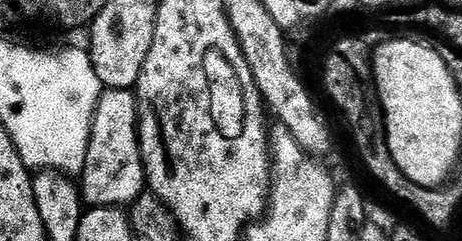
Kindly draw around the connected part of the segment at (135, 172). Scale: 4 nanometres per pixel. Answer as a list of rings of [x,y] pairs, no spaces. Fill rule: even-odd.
[[[128,89],[104,90],[94,113],[91,127],[90,146],[87,147],[85,169],[79,176],[79,192],[86,206],[97,208],[118,208],[132,206],[147,189],[147,161],[141,155],[142,138],[137,138],[138,100]]]

